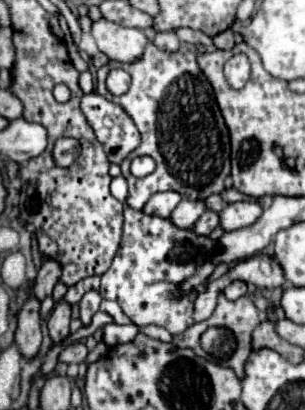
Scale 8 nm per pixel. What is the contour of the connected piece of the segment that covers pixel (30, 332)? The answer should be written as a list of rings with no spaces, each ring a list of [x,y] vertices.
[[[34,295],[24,303],[18,313],[18,329],[16,329],[16,345],[26,359],[38,355],[42,343],[42,329],[40,329],[40,299]]]

